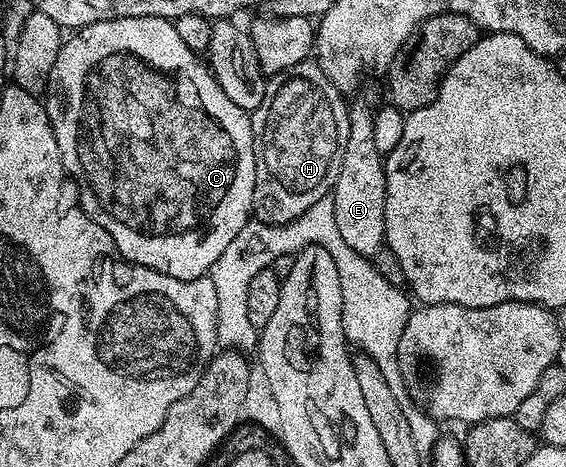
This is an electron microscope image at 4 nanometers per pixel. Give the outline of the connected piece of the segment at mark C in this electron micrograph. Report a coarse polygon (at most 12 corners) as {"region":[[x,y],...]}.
{"region":[[169,18],[62,43],[82,211],[204,278],[251,221],[251,115]]}

